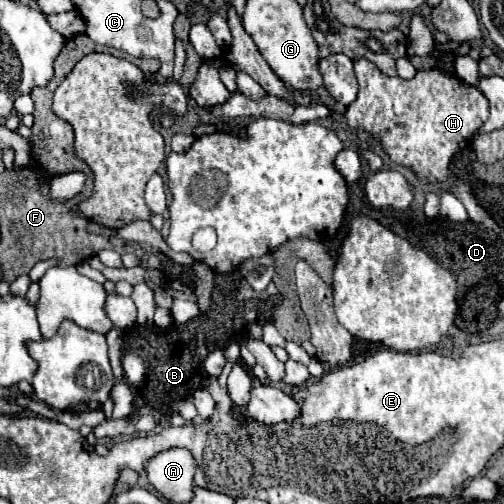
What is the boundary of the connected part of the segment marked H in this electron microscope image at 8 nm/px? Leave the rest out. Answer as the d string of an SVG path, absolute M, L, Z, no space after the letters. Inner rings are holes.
M358 59L354 73L360 83L360 93L346 109L348 125L378 135L392 161L412 167L424 181L446 181L454 153L464 149L470 137L488 119L488 99L484 93L438 69L418 71L406 81L380 73L368 59Z

